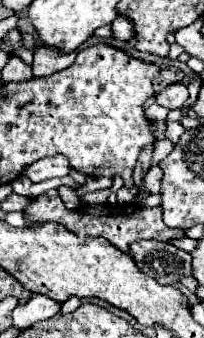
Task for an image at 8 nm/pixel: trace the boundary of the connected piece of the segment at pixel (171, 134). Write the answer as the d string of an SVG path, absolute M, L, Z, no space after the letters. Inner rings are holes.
M179 121L167 123L167 139L169 139L171 143L177 143L185 131L187 131L187 129L185 129L185 127L183 127Z

